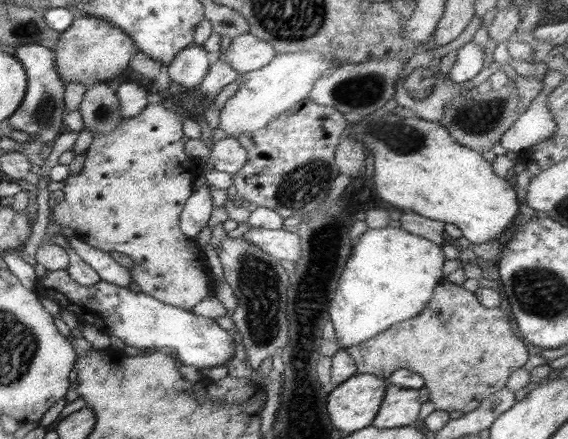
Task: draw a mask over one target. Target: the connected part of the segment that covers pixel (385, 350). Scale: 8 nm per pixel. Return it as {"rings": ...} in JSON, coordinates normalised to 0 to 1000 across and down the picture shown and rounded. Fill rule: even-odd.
{"rings":[[[776,640],[764,656],[738,715],[688,738],[681,752],[607,800],[621,818],[629,850],[680,863],[702,838],[725,843],[745,863],[764,934],[808,934],[815,943],[882,888],[896,854],[928,820],[919,772],[903,761],[889,711],[879,699],[849,699],[835,667],[790,640]]]}

